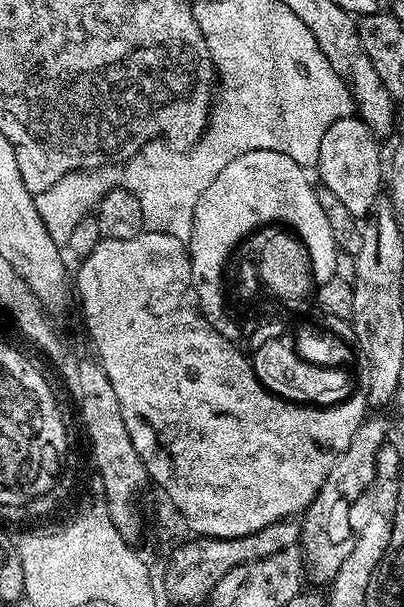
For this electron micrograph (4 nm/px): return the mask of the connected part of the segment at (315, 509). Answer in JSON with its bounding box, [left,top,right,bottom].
[298,414,387,585]

